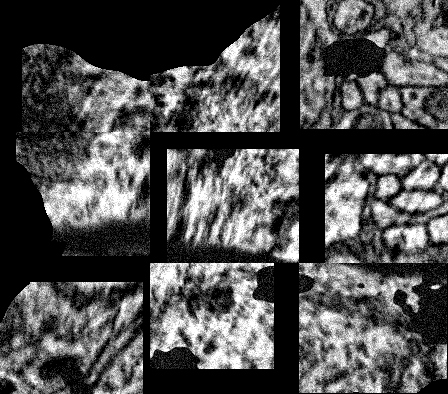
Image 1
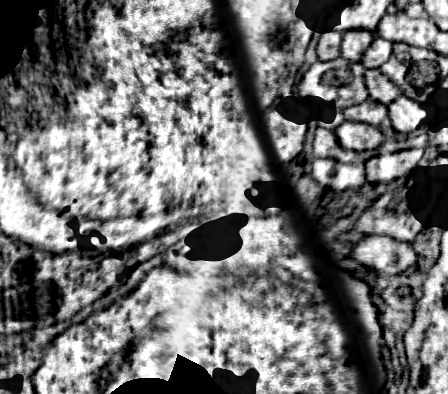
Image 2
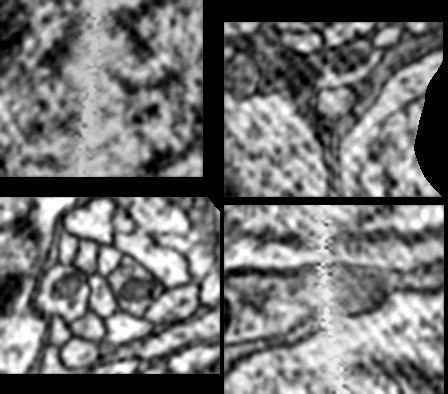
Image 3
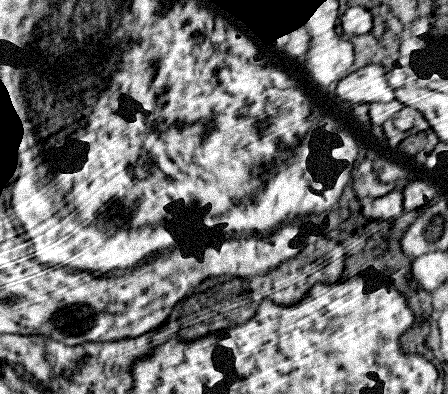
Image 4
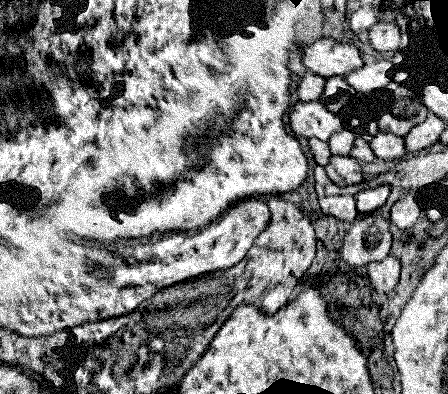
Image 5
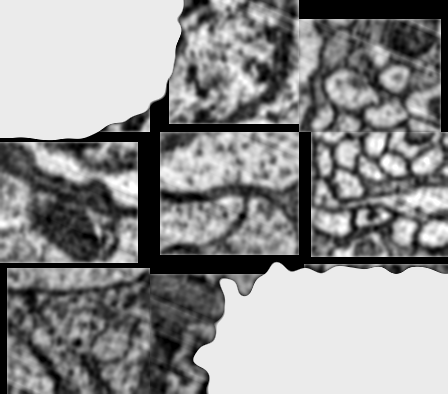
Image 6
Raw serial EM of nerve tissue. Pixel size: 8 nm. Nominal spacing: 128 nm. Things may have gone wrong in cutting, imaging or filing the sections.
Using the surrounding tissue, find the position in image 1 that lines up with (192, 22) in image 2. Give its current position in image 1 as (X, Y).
(161, 91)

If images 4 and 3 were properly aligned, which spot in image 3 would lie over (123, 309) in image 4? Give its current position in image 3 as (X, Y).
(255, 310)

